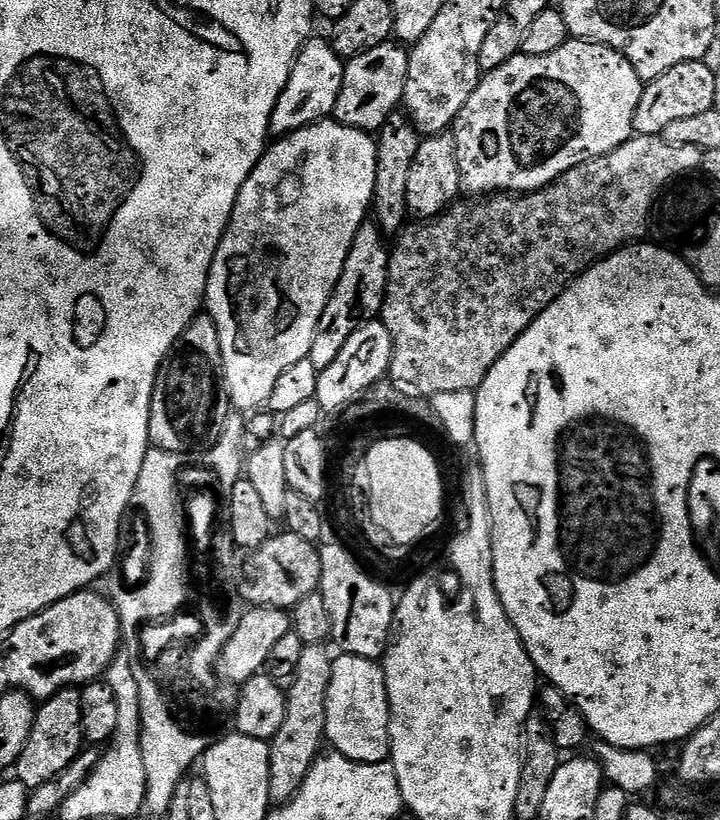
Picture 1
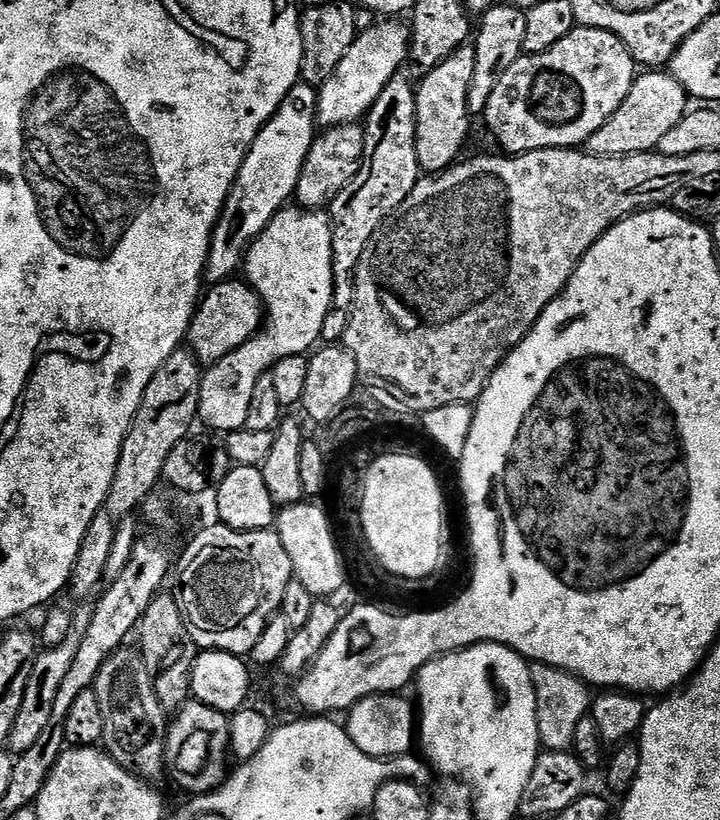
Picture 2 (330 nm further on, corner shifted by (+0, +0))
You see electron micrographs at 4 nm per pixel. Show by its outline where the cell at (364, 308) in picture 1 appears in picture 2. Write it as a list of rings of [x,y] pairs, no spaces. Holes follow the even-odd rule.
[[[397,74],[378,94],[378,102],[368,111],[364,130],[364,161],[358,174],[334,198],[330,205],[332,222],[332,308],[320,331],[320,340],[332,346],[343,341],[348,320],[352,317],[352,303],[356,297],[356,271],[362,250],[374,238],[385,220],[396,211],[422,179],[422,169],[416,153],[416,88]]]

